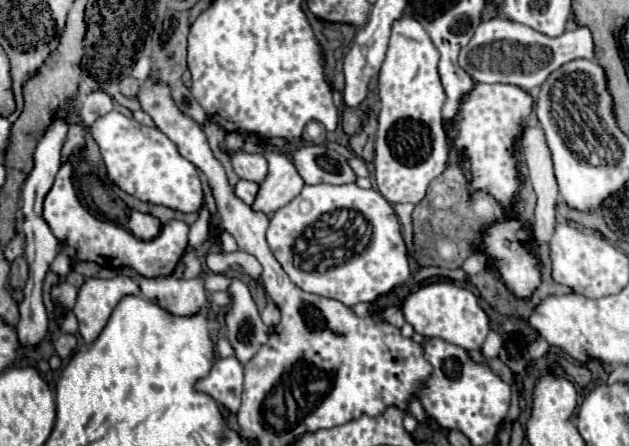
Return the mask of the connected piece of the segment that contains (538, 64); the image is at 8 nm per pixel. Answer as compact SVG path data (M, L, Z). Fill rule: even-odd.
M493 17L481 21L469 45L461 51L459 65L479 83L515 85L529 91L541 85L551 71L573 59L595 59L595 45L587 27L565 31L559 37L547 37L527 25L507 21L507 17Z

